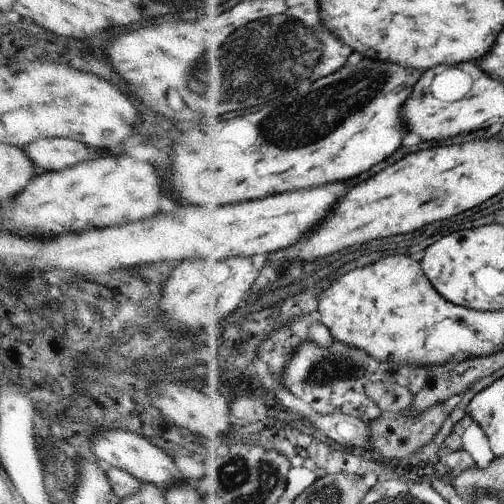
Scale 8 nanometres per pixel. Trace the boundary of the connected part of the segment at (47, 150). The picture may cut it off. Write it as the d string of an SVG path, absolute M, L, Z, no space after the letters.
M40 137L23 148L37 171L66 170L89 160L90 148L74 139Z

